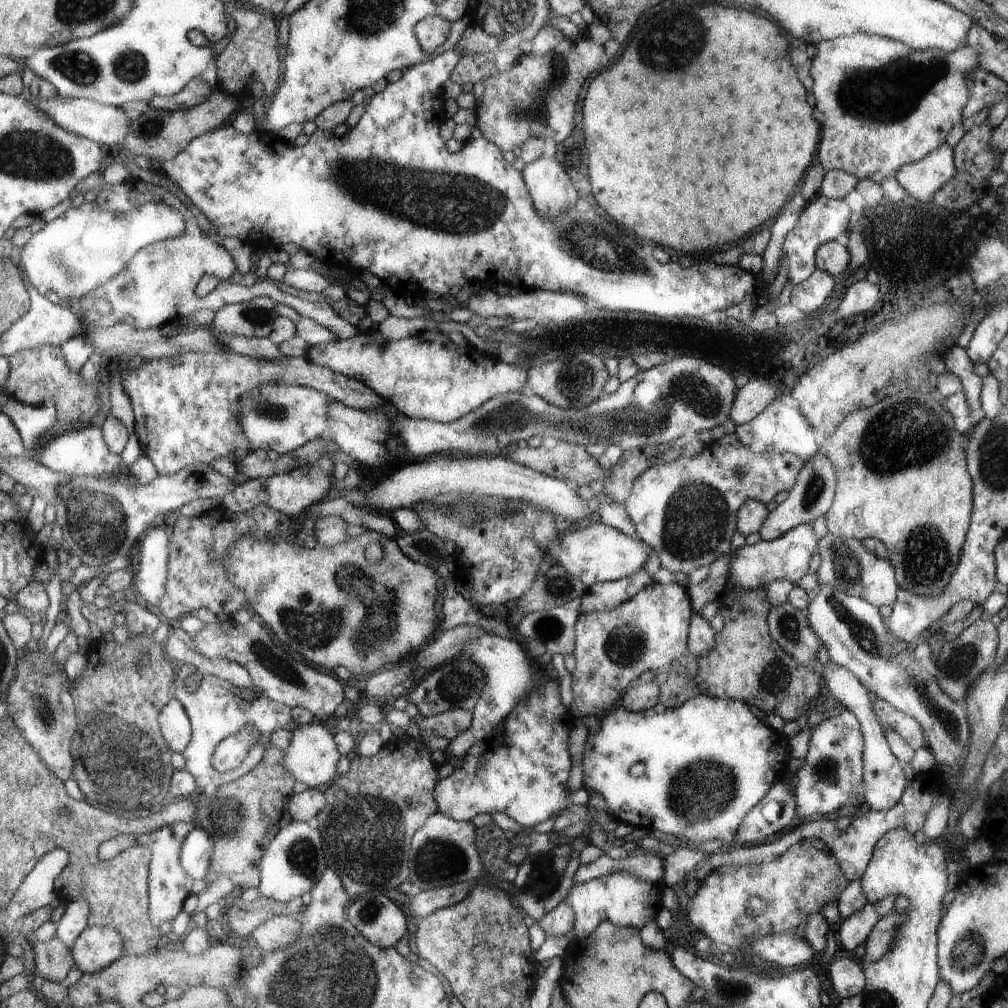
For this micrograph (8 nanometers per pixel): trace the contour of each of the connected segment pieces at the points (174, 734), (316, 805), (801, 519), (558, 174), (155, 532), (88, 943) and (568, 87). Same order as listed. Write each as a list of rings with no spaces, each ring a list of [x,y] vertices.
[[[175,698],[167,704],[159,717],[162,733],[172,752],[182,752],[192,741],[192,722],[187,714],[185,705]]]
[[[310,787],[302,793],[294,794],[289,801],[288,814],[293,820],[308,821],[317,818],[327,806],[326,791],[320,787]]]
[[[818,450],[802,462],[793,486],[787,491],[787,497],[768,512],[764,523],[759,527],[759,536],[763,541],[776,539],[786,533],[790,528],[799,523],[812,523],[817,517],[822,516],[829,508],[836,489],[836,476],[831,461]]]
[[[543,154],[527,163],[521,172],[540,217],[550,220],[575,204],[577,192],[553,156]]]
[[[155,527],[145,534],[139,547],[136,547],[141,551],[141,556],[133,588],[145,602],[149,602],[149,606],[157,608],[168,587],[169,538],[163,527]]]
[[[87,927],[71,946],[76,966],[84,973],[93,973],[113,965],[126,952],[123,935],[115,927]]]
[[[587,35],[580,36],[578,43],[571,39],[565,39],[549,50],[541,57],[522,54],[511,65],[509,70],[497,72],[494,68],[495,52],[487,51],[461,57],[459,64],[451,73],[450,80],[459,84],[476,84],[483,79],[484,90],[475,109],[475,125],[481,132],[481,136],[498,146],[504,153],[507,150],[522,144],[529,137],[537,137],[543,140],[555,140],[561,142],[563,138],[569,136],[573,128],[573,118],[575,118],[575,102],[579,96],[579,90],[585,82],[585,76],[591,76],[593,72],[605,68],[609,62],[605,56],[603,47],[593,41]]]

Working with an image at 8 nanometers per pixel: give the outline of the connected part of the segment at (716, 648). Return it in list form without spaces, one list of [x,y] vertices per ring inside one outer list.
[[[731,585],[726,587],[715,597],[714,602],[718,606],[717,614],[723,617],[724,625],[718,633],[714,633],[714,646],[703,656],[697,659],[697,674],[694,678],[696,687],[701,694],[718,699],[735,699],[746,705],[756,706],[765,714],[775,714],[782,718],[783,722],[795,719],[801,714],[811,711],[811,700],[819,692],[823,666],[817,657],[813,657],[810,663],[799,666],[788,652],[785,652],[769,636],[766,616],[772,607],[765,596],[765,586],[757,589],[745,590],[742,586]]]

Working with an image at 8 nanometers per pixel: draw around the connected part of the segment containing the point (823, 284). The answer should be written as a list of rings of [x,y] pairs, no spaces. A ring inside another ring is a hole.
[[[816,268],[805,280],[793,285],[789,304],[809,315],[826,302],[833,290],[834,282],[834,277]]]

